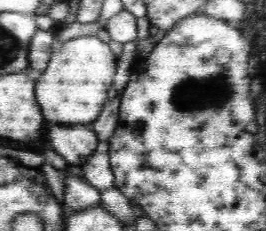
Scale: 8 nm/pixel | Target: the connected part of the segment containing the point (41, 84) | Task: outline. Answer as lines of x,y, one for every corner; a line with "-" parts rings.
79,36
60,43
50,56
47,68
35,82
35,97
43,116
51,120
51,124
85,125
97,120
107,102
109,89
113,87
113,76
118,58
110,49
109,43
101,41
96,36

